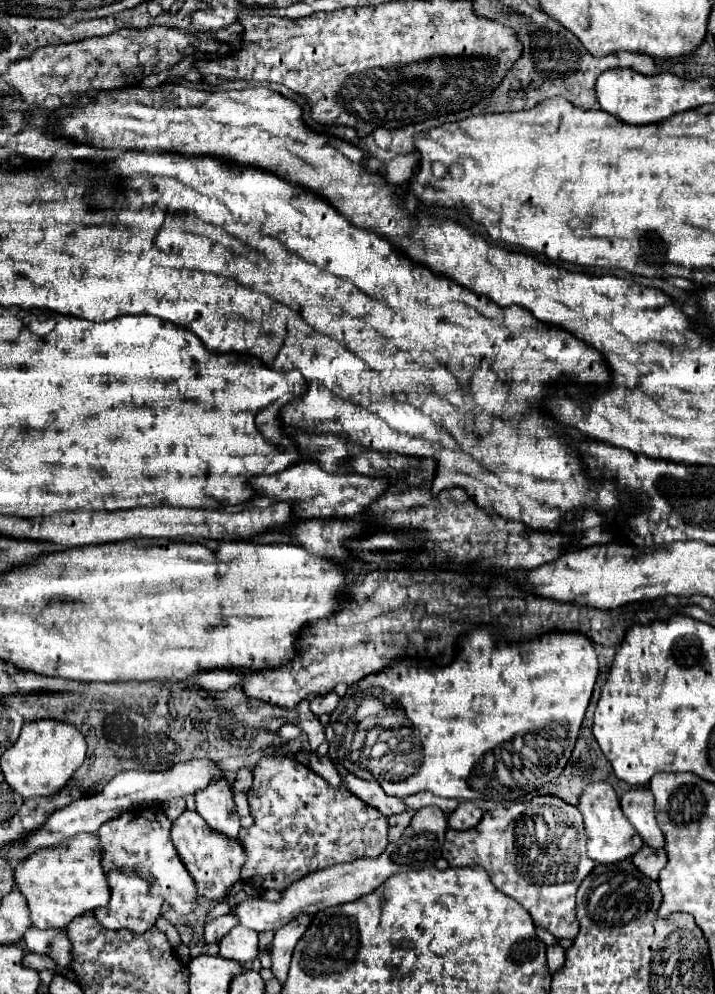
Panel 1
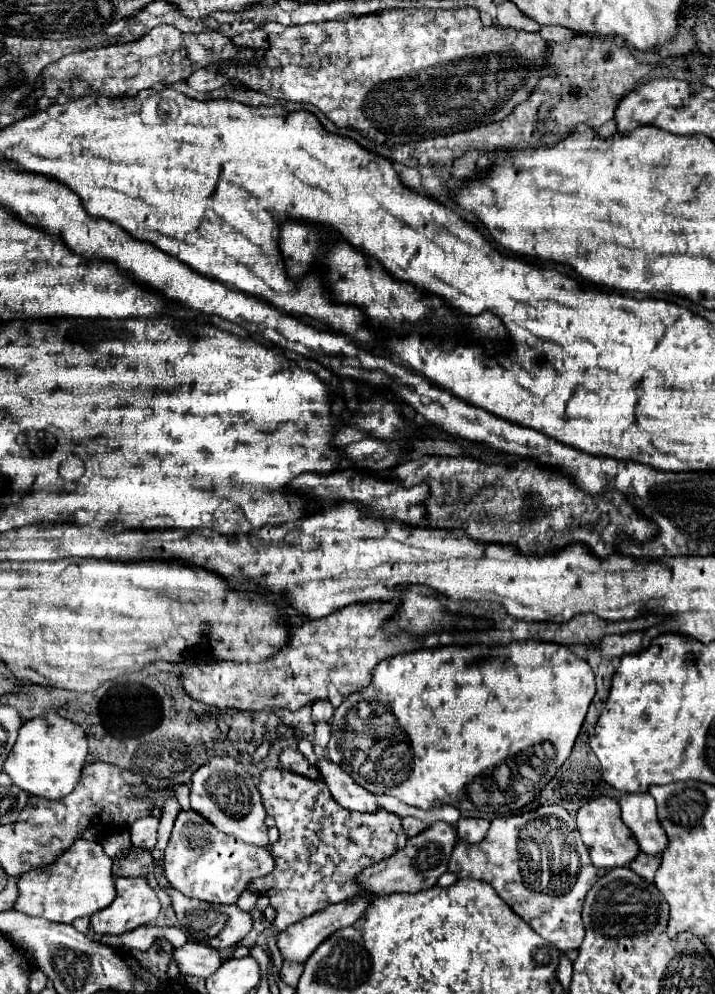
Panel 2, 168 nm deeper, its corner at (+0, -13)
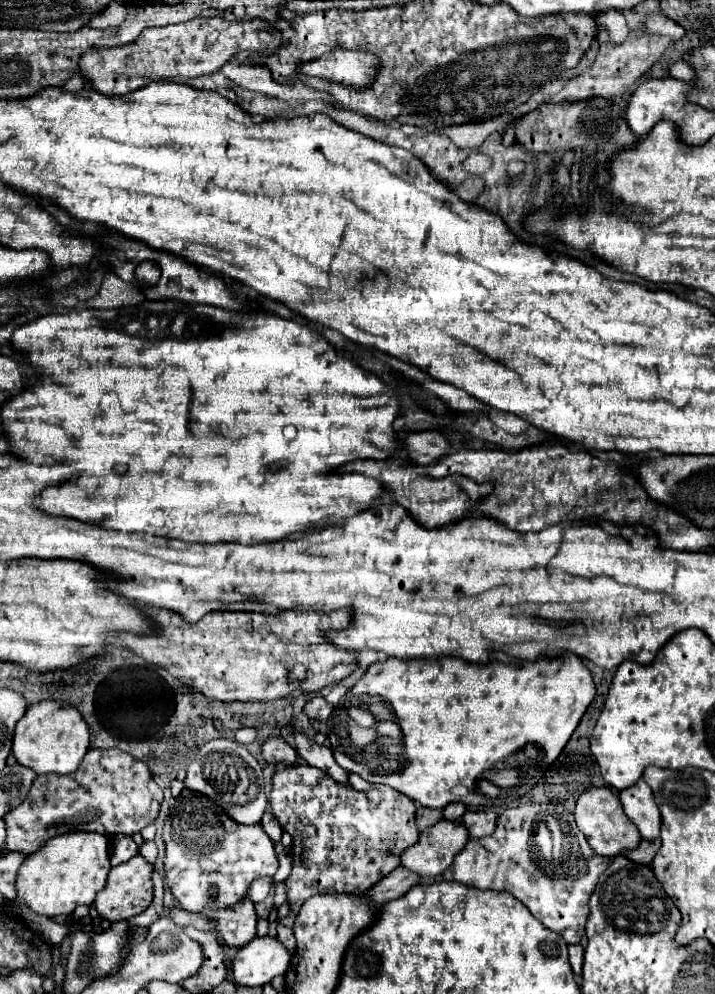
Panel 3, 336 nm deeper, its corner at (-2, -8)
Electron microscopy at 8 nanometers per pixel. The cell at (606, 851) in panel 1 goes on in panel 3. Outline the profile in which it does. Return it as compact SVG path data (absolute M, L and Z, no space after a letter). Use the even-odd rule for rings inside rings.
M601 786L601 788L591 788L591 790L585 790L579 800L577 800L577 806L575 806L575 822L577 822L577 828L585 834L589 846L599 854L599 856L607 856L607 858L613 858L615 854L621 854L625 850L631 850L639 844L641 840L641 834L639 830L633 826L633 822L623 814L623 808L621 808L621 802L617 798L617 794L613 794L611 788L607 786Z

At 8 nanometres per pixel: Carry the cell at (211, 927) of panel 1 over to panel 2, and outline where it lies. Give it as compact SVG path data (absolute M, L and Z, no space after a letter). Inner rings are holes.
M167 889L167 895L173 901L173 909L175 909L175 915L179 919L179 925L181 927L201 927L197 941L203 945L209 945L217 951L231 949L251 931L251 923L253 923L251 915L245 911L239 911L235 905L213 905L213 903L189 899L189 897L181 895L177 889Z

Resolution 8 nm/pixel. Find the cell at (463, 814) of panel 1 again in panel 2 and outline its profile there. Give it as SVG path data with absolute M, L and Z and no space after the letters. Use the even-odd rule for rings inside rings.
M459 819L457 835L465 843L479 843L489 829L489 821L485 819Z

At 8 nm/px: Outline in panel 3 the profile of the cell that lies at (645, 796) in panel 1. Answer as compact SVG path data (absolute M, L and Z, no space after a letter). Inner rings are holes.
M639 780L635 786L621 790L619 800L623 804L623 812L639 828L645 840L653 840L659 836L661 814L659 814L659 808L655 806L655 800L647 782Z

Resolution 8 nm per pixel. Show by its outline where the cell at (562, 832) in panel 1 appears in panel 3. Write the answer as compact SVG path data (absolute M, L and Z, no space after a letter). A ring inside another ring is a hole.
M527 804L519 808L505 810L497 828L491 836L485 838L469 838L467 846L455 856L455 862L443 874L445 880L455 880L465 886L473 886L479 890L497 890L509 892L519 902L523 902L531 914L549 930L561 934L569 944L579 944L585 934L585 922L589 916L589 898L597 886L599 874L609 866L609 858L599 856L591 850L585 836L575 826L573 814L559 804Z

